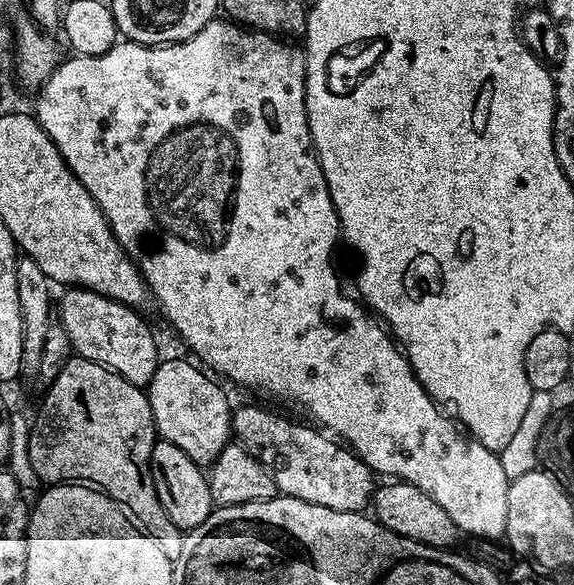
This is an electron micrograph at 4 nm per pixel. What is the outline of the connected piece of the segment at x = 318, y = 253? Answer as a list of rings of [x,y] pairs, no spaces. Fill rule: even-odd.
[[[213,19],[210,23],[206,23],[206,27],[202,27],[202,31],[198,31],[198,35],[194,35],[185,41],[175,41],[173,45],[139,45],[137,41],[120,39],[117,40],[114,47],[110,47],[110,51],[106,51],[103,55],[94,55],[93,57],[72,55],[69,56],[69,61],[61,60],[48,77],[48,80],[39,86],[37,93],[40,94],[36,97],[36,109],[34,108],[36,121],[46,131],[46,135],[50,135],[54,147],[58,147],[58,151],[64,156],[70,171],[74,171],[74,175],[80,180],[82,187],[86,187],[86,191],[90,191],[90,195],[96,200],[98,207],[104,213],[104,218],[108,220],[108,225],[112,228],[112,234],[116,236],[118,243],[128,253],[129,257],[136,262],[140,273],[144,276],[145,283],[148,285],[149,294],[154,298],[154,301],[156,297],[157,303],[164,308],[164,317],[176,328],[177,335],[196,352],[197,358],[195,357],[195,360],[201,366],[207,367],[213,374],[221,373],[226,380],[233,381],[236,385],[245,385],[248,389],[261,389],[262,392],[269,393],[272,397],[281,397],[282,400],[289,401],[292,405],[297,405],[302,412],[309,413],[313,417],[311,420],[317,426],[323,427],[329,434],[335,435],[356,456],[361,457],[372,468],[373,474],[380,475],[380,473],[385,473],[388,476],[385,478],[413,485],[418,487],[418,491],[426,491],[426,495],[430,495],[430,499],[434,499],[434,503],[439,503],[445,509],[446,515],[450,515],[450,519],[454,519],[457,530],[461,534],[469,533],[470,536],[476,537],[472,539],[503,538],[506,531],[506,503],[508,502],[510,482],[506,471],[502,471],[502,463],[499,456],[493,450],[482,447],[482,443],[475,441],[441,406],[433,401],[432,396],[422,387],[422,383],[418,383],[418,379],[408,363],[408,357],[404,354],[403,349],[396,344],[391,332],[375,316],[370,315],[369,310],[355,296],[352,296],[353,298],[344,297],[344,289],[340,286],[340,277],[336,274],[336,265],[332,262],[332,256],[336,253],[336,241],[338,245],[342,237],[340,220],[336,214],[334,203],[330,199],[328,184],[320,166],[320,158],[312,145],[310,127],[306,119],[306,99],[304,98],[304,92],[306,91],[305,50],[303,48],[295,49],[294,46],[287,45],[284,42],[287,40],[271,33],[261,33],[243,25],[238,25],[231,19],[220,20]],[[228,139],[232,143],[234,152],[228,151]]]

